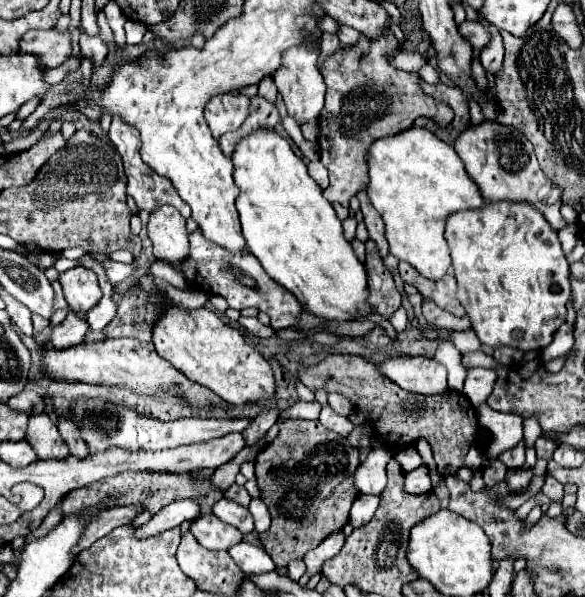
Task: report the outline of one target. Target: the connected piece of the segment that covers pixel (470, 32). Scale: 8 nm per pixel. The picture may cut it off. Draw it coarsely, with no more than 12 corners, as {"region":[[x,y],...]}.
{"region":[[478,22],[458,26],[458,32],[472,48],[478,50],[488,44],[486,28]]}

